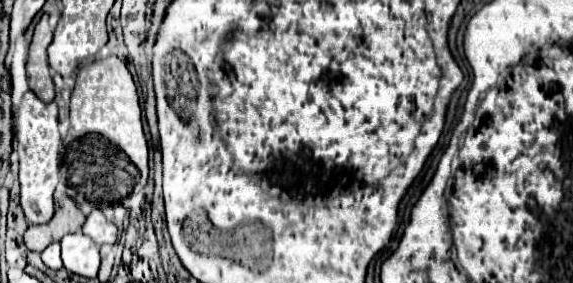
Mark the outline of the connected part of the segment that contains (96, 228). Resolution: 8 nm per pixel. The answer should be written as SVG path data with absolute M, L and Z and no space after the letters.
M93 209L83 225L83 233L89 235L97 245L115 243L117 241L117 227L109 223L101 209Z

